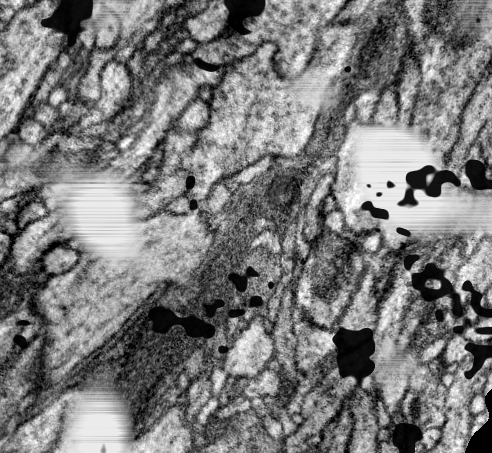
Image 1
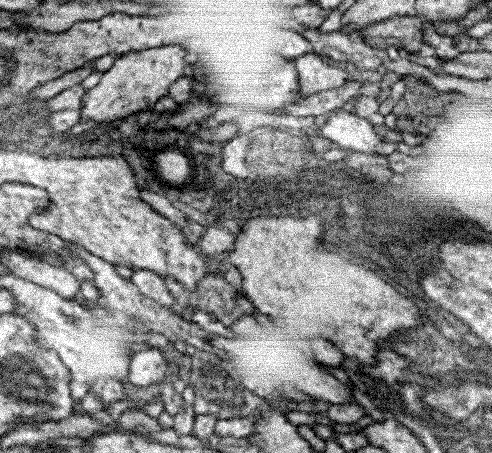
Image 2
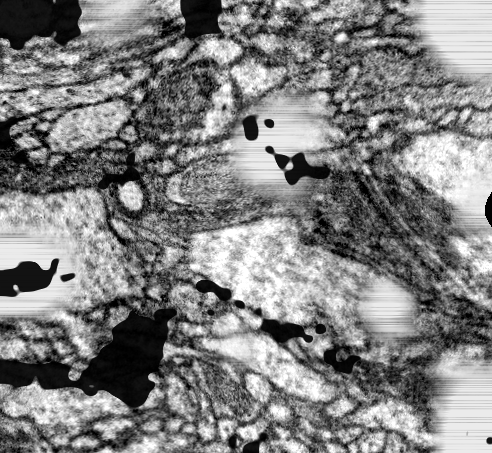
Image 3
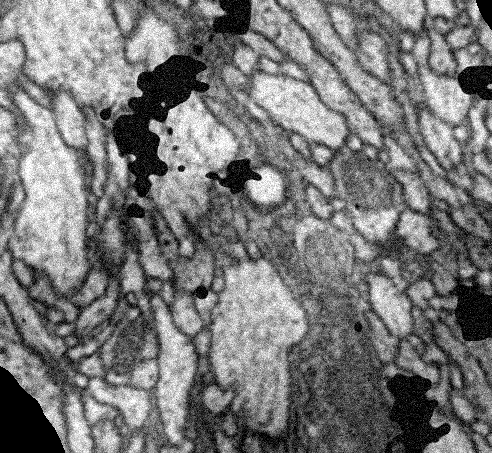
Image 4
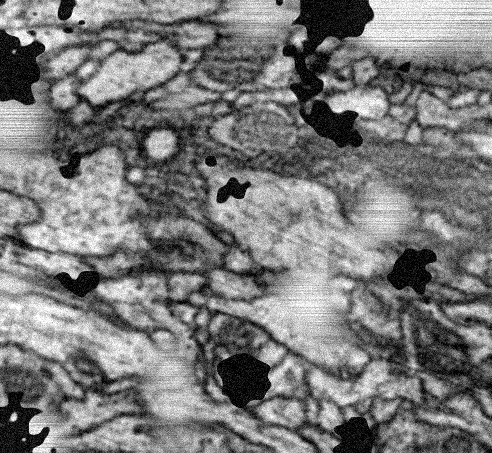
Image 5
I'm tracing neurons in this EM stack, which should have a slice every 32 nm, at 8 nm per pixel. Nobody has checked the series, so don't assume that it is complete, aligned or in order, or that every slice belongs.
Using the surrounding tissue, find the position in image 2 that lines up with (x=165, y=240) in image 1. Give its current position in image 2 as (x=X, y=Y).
(x=271, y=274)

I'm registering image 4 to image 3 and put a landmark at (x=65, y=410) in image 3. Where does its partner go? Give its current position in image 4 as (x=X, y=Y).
(x=45, y=233)

